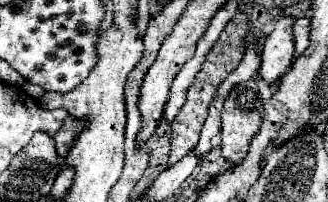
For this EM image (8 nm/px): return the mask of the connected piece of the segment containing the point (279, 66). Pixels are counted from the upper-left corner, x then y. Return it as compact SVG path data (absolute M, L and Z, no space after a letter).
M284 16L274 24L274 30L266 36L262 46L262 68L260 76L264 82L272 84L280 74L284 74L294 58L294 16Z

